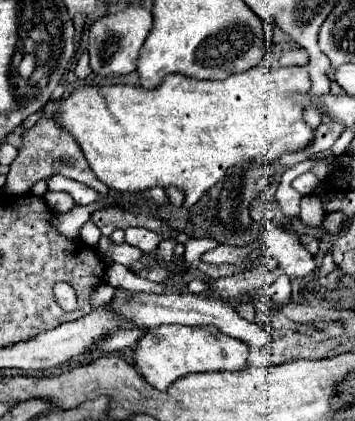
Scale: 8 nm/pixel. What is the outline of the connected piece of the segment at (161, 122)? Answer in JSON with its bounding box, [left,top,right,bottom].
[56,66,314,210]

